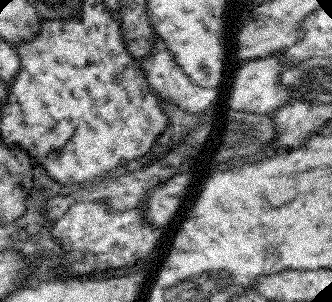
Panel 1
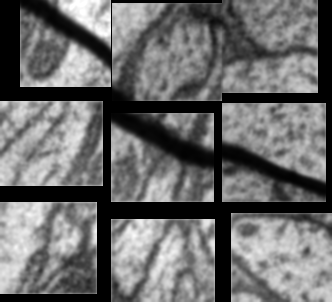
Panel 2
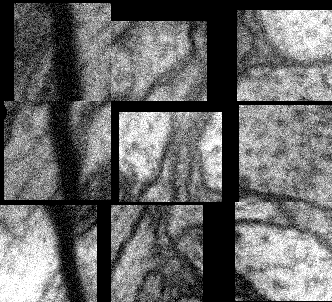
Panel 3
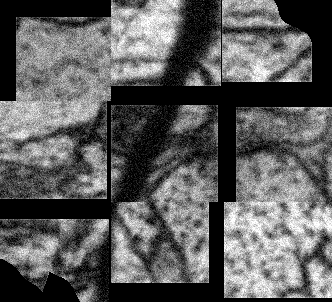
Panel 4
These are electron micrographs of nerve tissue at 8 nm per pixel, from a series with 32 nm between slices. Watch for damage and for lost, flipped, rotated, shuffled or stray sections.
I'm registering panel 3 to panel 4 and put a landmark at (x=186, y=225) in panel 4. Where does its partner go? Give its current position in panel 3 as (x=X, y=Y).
(x=290, y=179)

